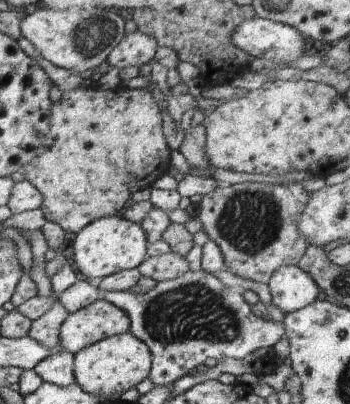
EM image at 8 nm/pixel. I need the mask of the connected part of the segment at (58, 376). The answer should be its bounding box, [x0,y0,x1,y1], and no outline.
[34,350,76,388]

